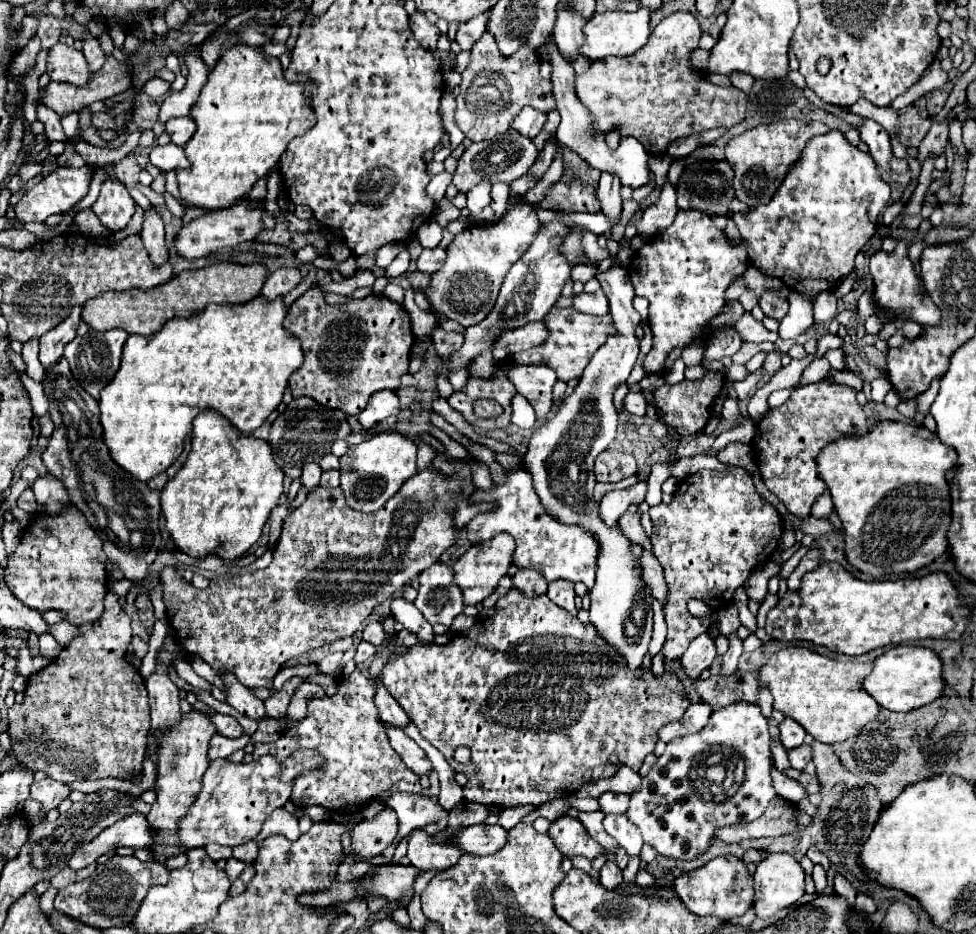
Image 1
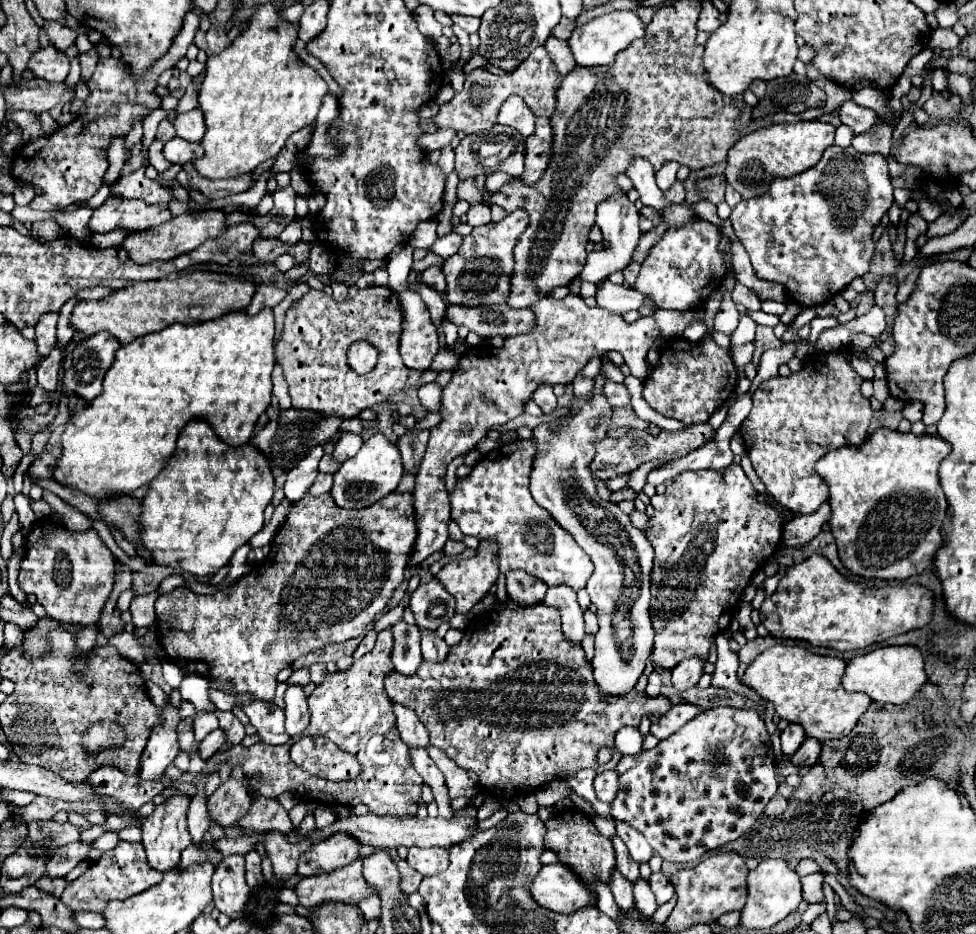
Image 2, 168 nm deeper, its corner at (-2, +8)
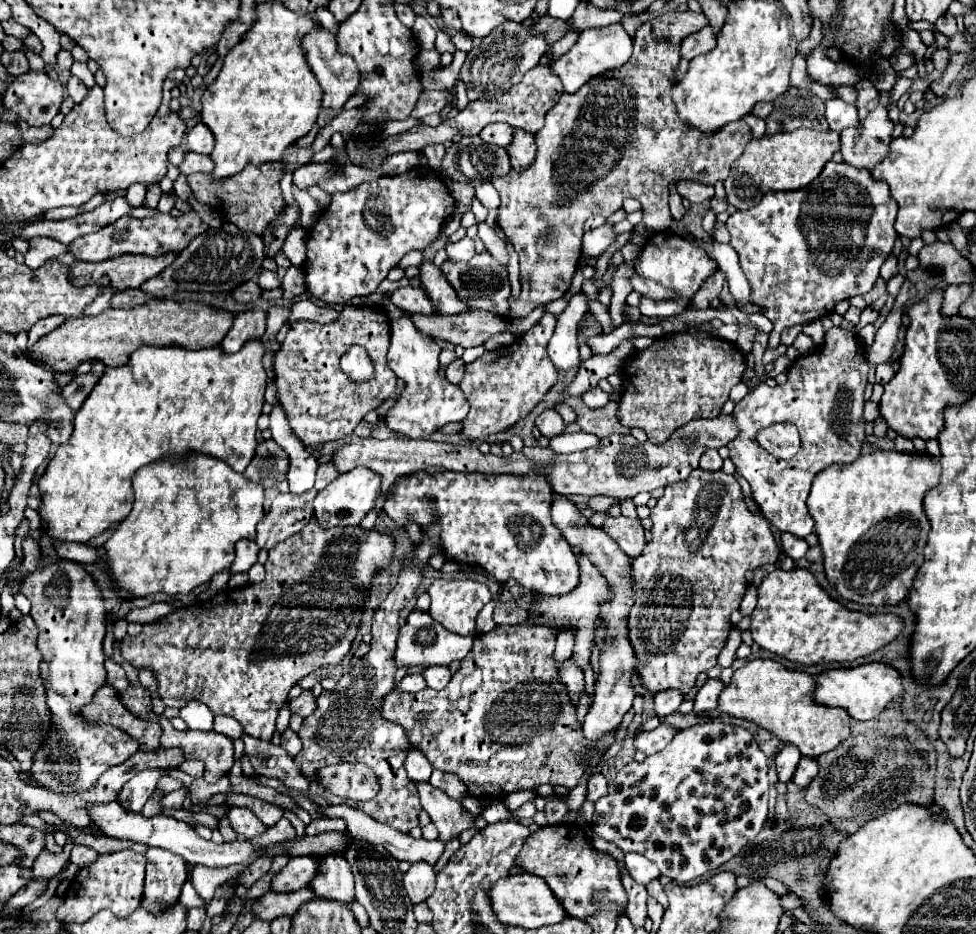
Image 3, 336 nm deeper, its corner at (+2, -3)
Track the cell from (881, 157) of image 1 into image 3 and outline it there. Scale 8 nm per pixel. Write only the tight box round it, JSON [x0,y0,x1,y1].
[826,99,860,131]

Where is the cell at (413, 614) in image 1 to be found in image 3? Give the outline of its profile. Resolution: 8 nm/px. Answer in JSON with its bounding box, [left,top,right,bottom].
[422,665,452,691]

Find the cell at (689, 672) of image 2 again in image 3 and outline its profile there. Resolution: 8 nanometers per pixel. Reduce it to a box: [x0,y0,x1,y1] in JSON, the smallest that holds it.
[654,689,684,717]

